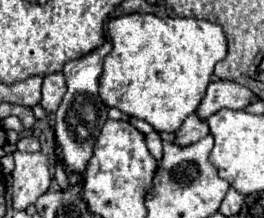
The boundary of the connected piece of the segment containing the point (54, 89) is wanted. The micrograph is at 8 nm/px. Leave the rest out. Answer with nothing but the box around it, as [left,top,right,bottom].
[42,72,66,112]

